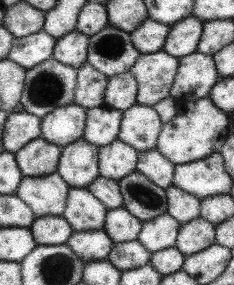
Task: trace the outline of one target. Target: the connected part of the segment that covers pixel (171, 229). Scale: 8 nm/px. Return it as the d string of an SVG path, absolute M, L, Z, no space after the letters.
M163 213L142 222L137 240L149 253L173 247L179 230L179 222Z

